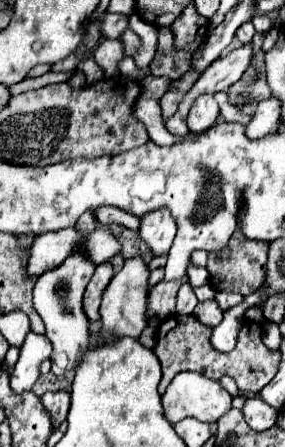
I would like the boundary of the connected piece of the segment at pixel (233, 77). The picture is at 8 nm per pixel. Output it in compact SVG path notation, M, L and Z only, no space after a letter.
M246 44L238 50L232 50L226 58L214 60L204 74L196 80L196 84L190 88L186 94L186 110L190 110L192 102L198 98L198 94L214 94L214 92L224 92L228 90L250 66L252 60L252 44Z

